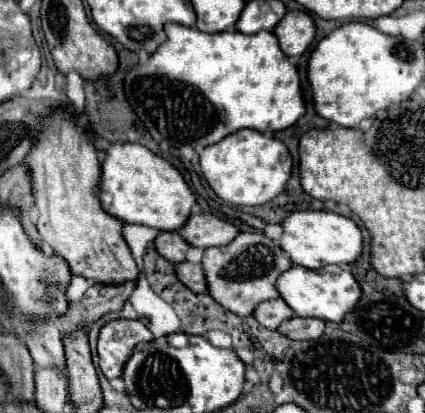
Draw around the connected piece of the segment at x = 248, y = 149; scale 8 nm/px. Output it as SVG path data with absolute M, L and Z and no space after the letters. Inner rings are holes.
M241 129L239 133L231 133L231 137L203 149L201 169L223 201L235 205L263 205L285 191L287 181L291 179L293 159L279 139L255 129Z

